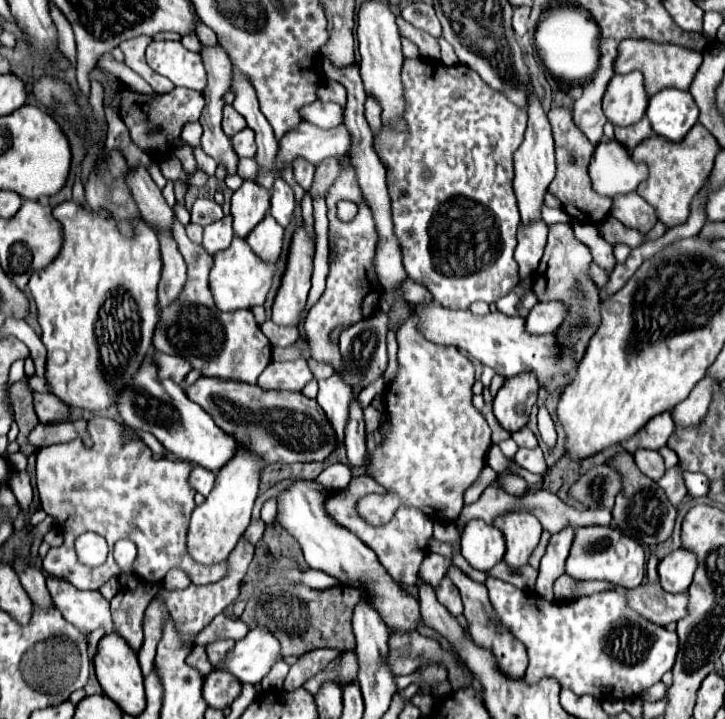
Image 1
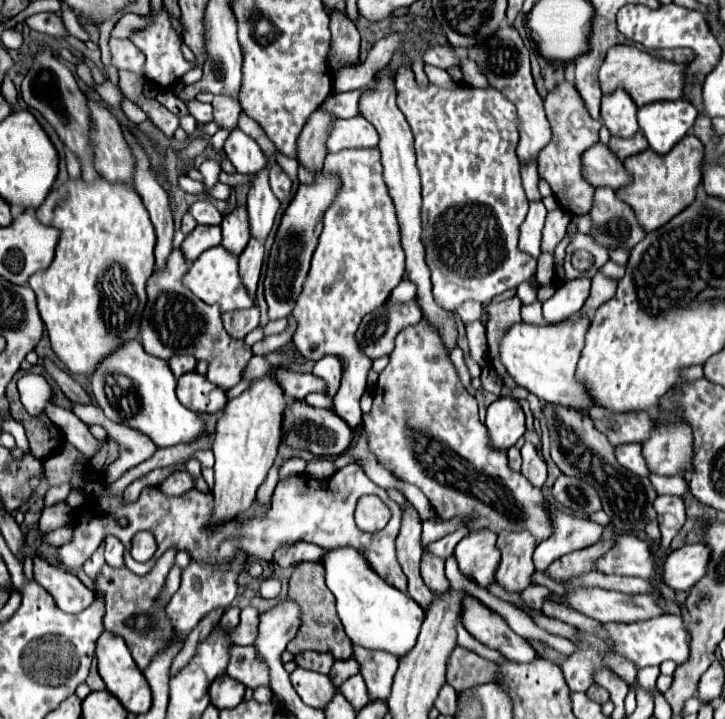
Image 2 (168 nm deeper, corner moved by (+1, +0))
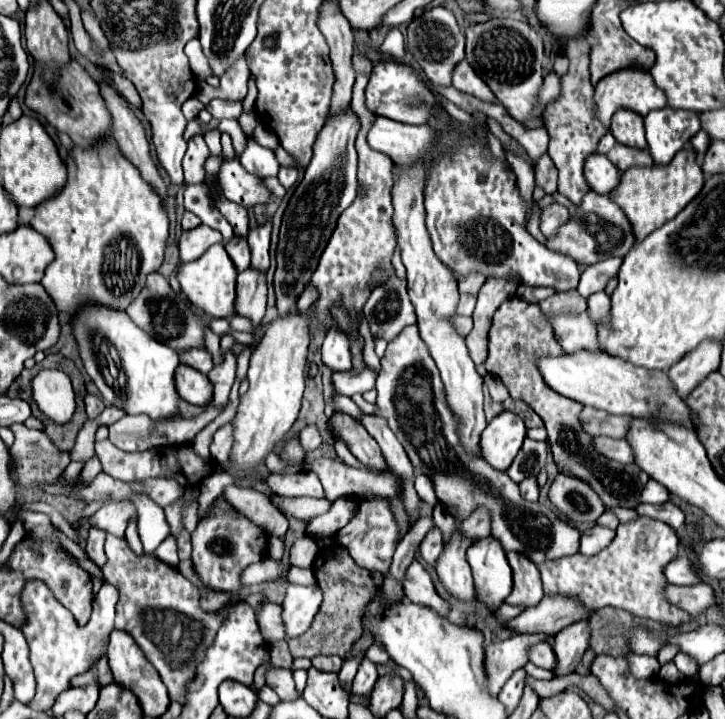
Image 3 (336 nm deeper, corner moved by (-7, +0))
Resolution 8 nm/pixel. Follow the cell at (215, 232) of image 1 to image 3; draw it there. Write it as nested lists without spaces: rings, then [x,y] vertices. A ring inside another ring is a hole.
[[[200,225],[196,229],[182,231],[182,235],[180,235],[180,259],[184,263],[194,261],[216,243],[222,243],[222,235],[212,227]]]

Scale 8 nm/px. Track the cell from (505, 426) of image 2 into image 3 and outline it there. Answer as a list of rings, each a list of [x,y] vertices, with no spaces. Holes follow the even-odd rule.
[[[502,411],[488,423],[482,433],[480,449],[484,453],[484,459],[492,461],[496,469],[506,471],[520,451],[522,441],[526,439],[526,431],[528,427],[520,415],[512,411]]]

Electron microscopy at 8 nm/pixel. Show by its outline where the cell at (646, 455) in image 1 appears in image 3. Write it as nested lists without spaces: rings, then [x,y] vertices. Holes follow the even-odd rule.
[[[594,437],[596,449],[604,453],[608,459],[620,463],[634,463],[634,451],[626,439],[610,439],[610,437]]]

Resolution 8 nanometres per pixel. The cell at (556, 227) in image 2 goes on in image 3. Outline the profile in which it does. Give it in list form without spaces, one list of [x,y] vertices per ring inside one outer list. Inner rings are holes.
[[[554,203],[550,207],[544,207],[542,209],[542,223],[540,223],[540,231],[546,235],[546,237],[556,237],[558,235],[558,229],[564,225],[564,221],[568,221],[570,215],[568,215],[568,209],[560,203]]]

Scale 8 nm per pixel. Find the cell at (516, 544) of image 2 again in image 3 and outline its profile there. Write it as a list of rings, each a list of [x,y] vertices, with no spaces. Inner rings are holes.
[[[508,553],[508,563],[512,567],[512,593],[506,597],[506,603],[512,605],[536,605],[542,599],[542,581],[538,567],[524,553]]]

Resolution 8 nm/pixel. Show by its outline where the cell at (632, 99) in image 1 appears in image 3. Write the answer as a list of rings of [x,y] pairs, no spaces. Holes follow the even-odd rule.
[[[618,109],[612,117],[610,131],[616,137],[618,143],[632,145],[636,149],[646,147],[646,137],[644,137],[644,117],[640,117],[632,109]]]

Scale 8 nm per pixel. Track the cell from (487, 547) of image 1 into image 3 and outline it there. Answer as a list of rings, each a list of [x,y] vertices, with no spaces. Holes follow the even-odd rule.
[[[484,537],[480,541],[474,541],[472,547],[468,547],[466,557],[472,567],[476,597],[480,597],[480,601],[486,603],[488,609],[500,607],[512,589],[512,571],[510,571],[510,565],[508,565],[508,559],[506,559],[502,545],[494,537]]]

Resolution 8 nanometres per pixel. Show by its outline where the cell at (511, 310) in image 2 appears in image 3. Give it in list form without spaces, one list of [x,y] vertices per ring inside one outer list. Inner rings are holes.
[[[520,297],[504,301],[492,317],[492,327],[488,333],[488,357],[484,361],[486,371],[496,375],[508,387],[512,399],[526,401],[542,417],[548,431],[548,441],[552,443],[554,461],[560,469],[572,473],[578,479],[582,477],[608,507],[636,509],[640,505],[640,493],[650,477],[638,465],[622,465],[594,449],[594,437],[584,431],[580,421],[580,411],[584,407],[544,387],[540,371],[536,369],[536,357],[540,357],[540,353],[562,353],[562,347],[556,343],[540,307]]]

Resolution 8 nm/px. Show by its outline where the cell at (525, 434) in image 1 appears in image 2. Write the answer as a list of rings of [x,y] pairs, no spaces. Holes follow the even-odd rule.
[[[524,443],[522,451],[522,469],[520,473],[534,485],[534,487],[542,487],[546,481],[546,463],[542,463],[536,455],[536,447],[532,443]]]

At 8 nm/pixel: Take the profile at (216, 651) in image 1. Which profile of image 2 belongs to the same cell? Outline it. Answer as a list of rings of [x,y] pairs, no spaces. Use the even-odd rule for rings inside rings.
[[[234,645],[230,649],[230,663],[228,663],[228,675],[242,681],[246,687],[270,687],[268,685],[268,665],[256,657],[256,647],[240,647]]]

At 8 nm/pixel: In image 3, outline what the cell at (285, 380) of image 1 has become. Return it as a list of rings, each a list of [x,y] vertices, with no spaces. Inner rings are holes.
[[[366,367],[364,373],[352,373],[352,369],[348,373],[332,373],[332,387],[338,395],[348,395],[352,397],[354,393],[364,393],[368,389],[374,389],[376,383],[376,375]]]

